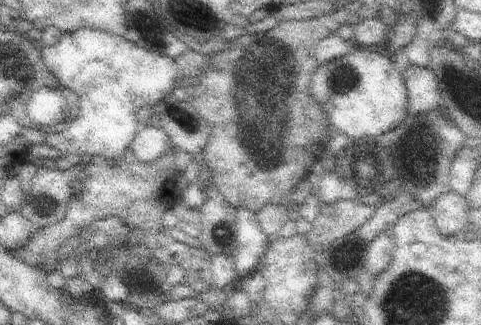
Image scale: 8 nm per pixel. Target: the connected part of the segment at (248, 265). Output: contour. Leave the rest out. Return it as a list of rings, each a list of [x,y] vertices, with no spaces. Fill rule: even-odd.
[[[233,207],[235,209],[235,271],[237,279],[245,279],[249,273],[261,269],[261,259],[269,247],[267,237],[263,235],[257,215],[243,207]]]

